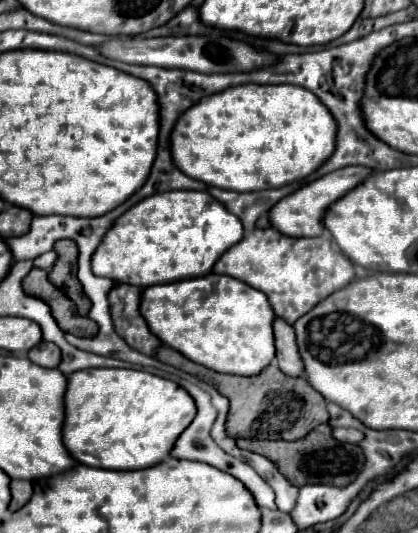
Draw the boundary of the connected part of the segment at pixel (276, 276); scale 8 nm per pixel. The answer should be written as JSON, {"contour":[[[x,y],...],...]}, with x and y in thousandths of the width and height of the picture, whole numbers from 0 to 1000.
{"contour":[[[615,428],[596,435],[577,458],[562,458],[548,465],[548,473],[538,473],[538,480],[529,480],[529,488],[519,488],[510,510],[543,514],[624,544],[644,559],[663,597],[682,600],[687,608],[706,608],[711,597],[754,578],[768,563],[849,525],[844,492],[811,473],[797,450],[768,443],[701,447],[658,428]]]}

